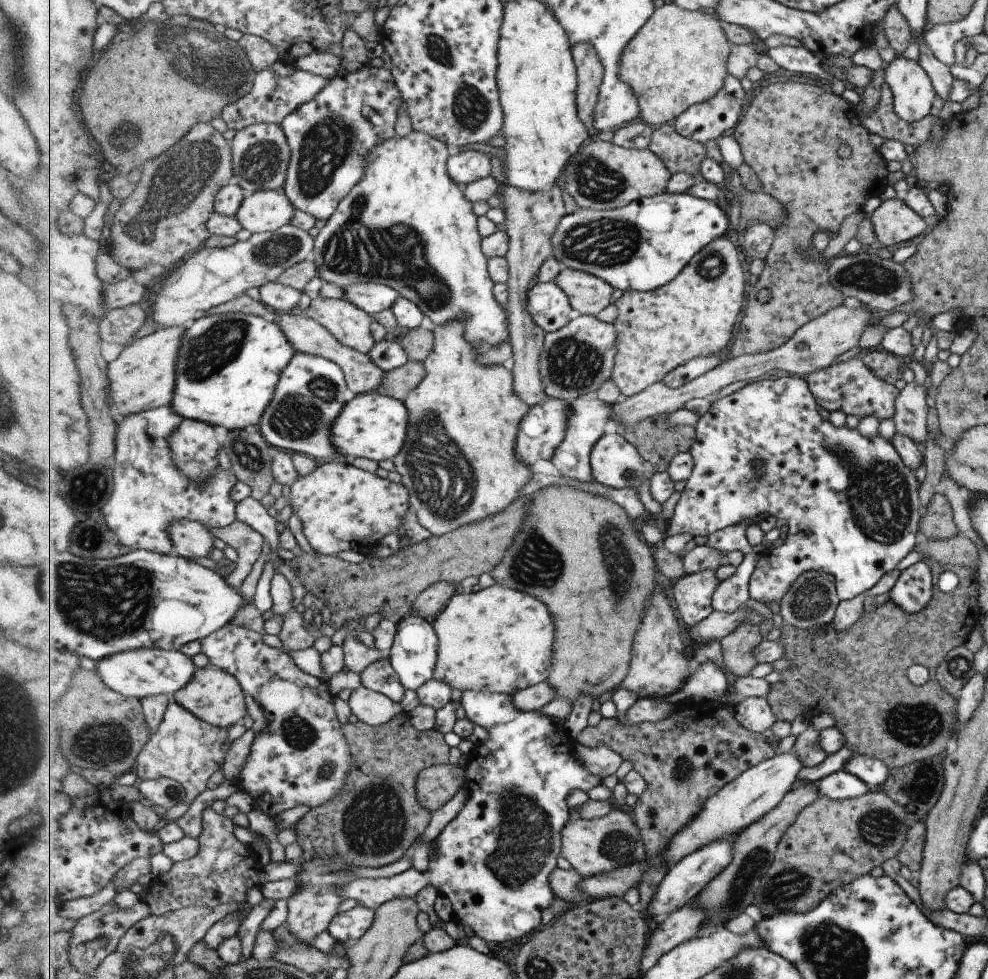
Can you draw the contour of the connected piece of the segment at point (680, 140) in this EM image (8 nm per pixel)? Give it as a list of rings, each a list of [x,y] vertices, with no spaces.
[[[673,124],[655,127],[649,149],[662,158],[671,173],[692,173],[701,179],[701,164],[708,156],[706,144],[682,136]]]

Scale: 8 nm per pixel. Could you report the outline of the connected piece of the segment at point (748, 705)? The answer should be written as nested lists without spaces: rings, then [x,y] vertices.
[[[750,697],[735,706],[736,720],[749,731],[767,732],[778,722],[775,712],[767,699]]]

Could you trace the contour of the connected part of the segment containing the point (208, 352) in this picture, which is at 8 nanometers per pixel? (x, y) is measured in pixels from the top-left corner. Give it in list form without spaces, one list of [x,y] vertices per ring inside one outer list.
[[[241,313],[201,317],[189,324],[186,334],[183,352],[179,352],[178,386],[171,406],[185,419],[222,426],[229,431],[259,426],[274,398],[282,373],[299,354],[290,338],[271,317]]]

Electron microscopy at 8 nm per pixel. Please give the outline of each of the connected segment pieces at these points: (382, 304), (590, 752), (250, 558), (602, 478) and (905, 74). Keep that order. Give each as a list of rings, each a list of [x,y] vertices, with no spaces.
[[[375,282],[355,284],[353,287],[343,289],[343,292],[352,304],[365,310],[371,316],[391,309],[400,298],[400,293],[397,290]]]
[[[581,744],[576,745],[576,754],[582,760],[587,769],[601,777],[602,779],[609,774],[615,774],[621,766],[624,759],[606,745],[591,749],[583,747]]]
[[[238,519],[226,528],[210,528],[207,526],[206,528],[213,532],[215,538],[237,550],[238,562],[234,571],[226,580],[240,590],[243,587],[243,580],[253,572],[253,566],[255,566],[257,558],[261,556],[263,546],[267,543],[263,534]]]
[[[612,429],[596,443],[590,455],[592,472],[597,482],[613,489],[623,489],[629,486],[636,488],[648,512],[661,515],[664,506],[656,502],[650,494],[650,484],[657,470],[643,461],[642,455],[634,448],[634,445]]]
[[[897,52],[897,56],[885,65],[883,77],[892,95],[892,110],[899,119],[913,123],[929,114],[935,95],[929,78],[917,62],[903,59],[901,52]]]

